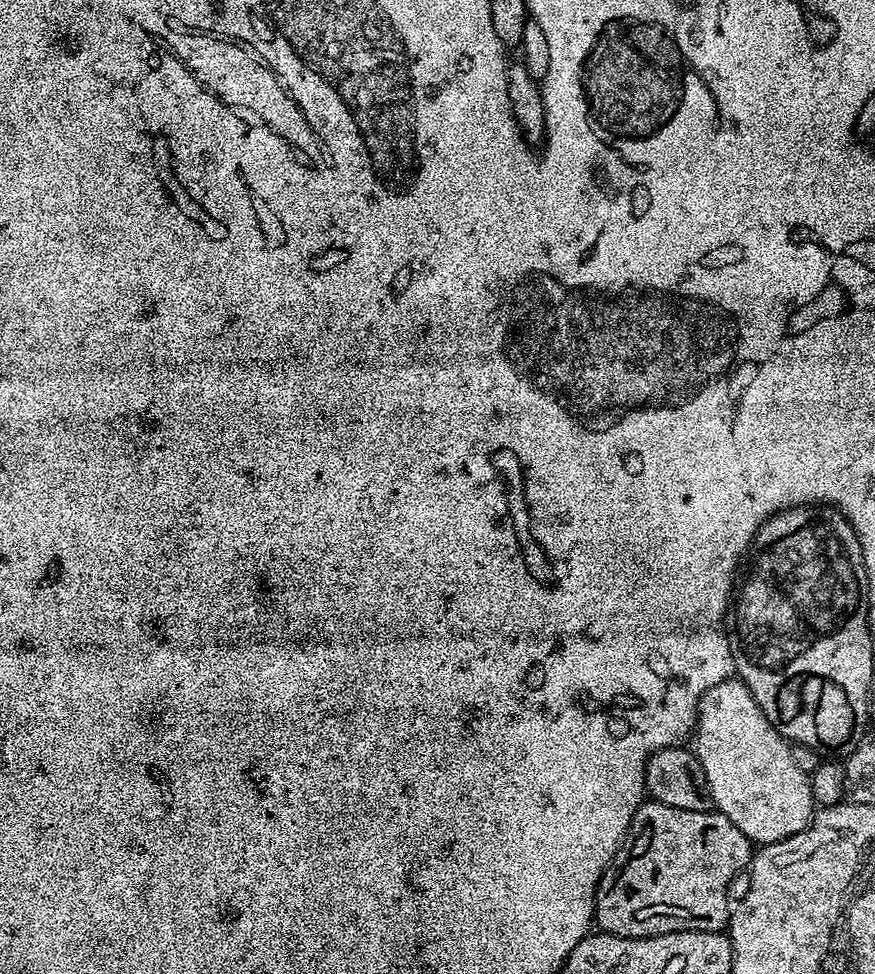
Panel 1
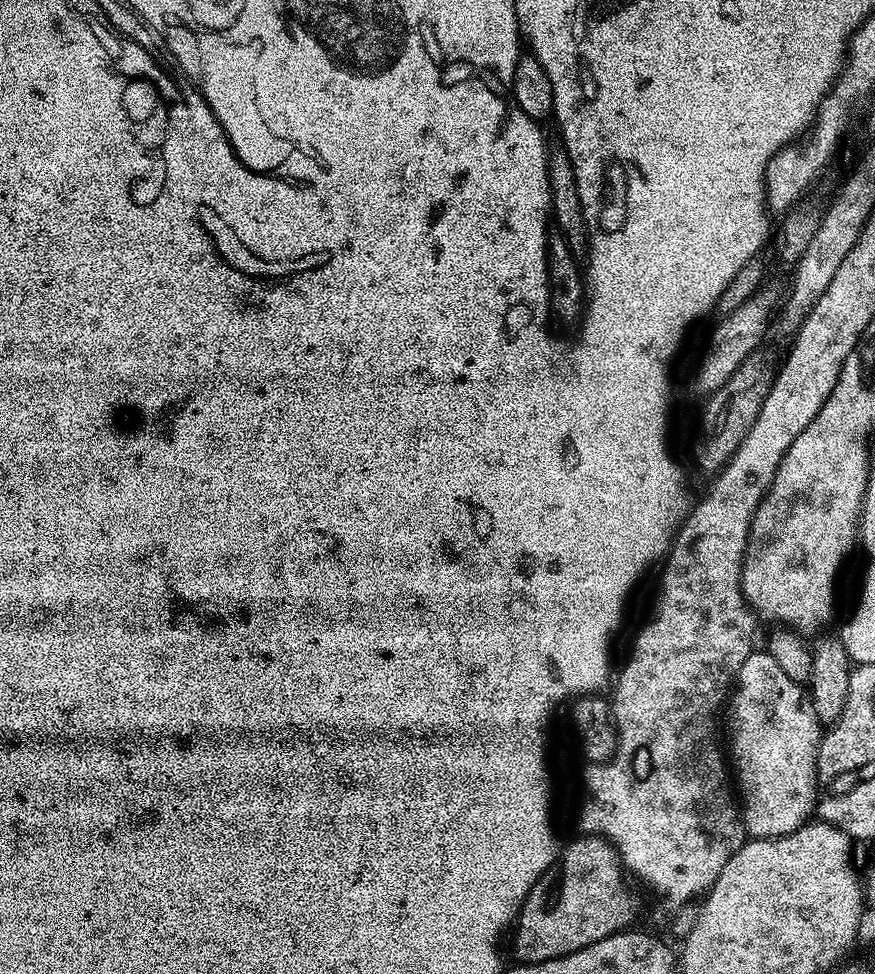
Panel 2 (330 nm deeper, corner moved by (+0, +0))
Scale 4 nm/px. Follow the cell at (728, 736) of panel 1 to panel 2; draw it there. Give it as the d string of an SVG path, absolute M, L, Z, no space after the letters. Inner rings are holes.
M754 650L737 676L732 694L730 720L730 756L740 795L741 816L745 831L755 839L776 839L792 833L803 825L815 811L817 750L820 748L822 725L817 718L811 699L802 690L803 685L794 680L766 650Z

